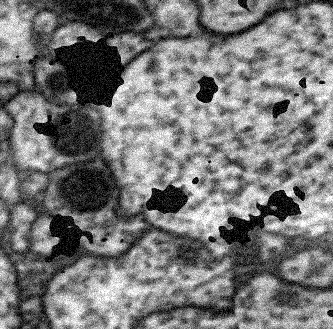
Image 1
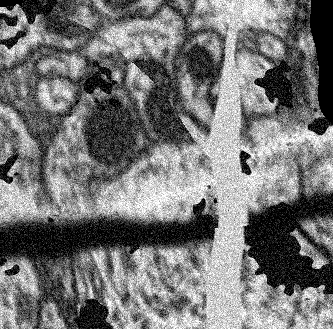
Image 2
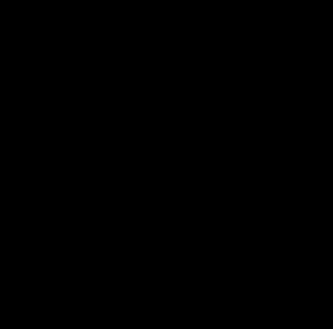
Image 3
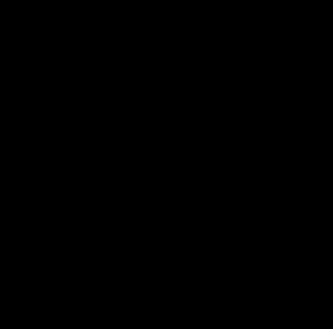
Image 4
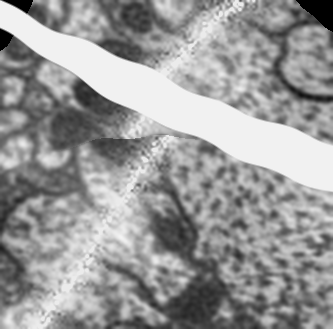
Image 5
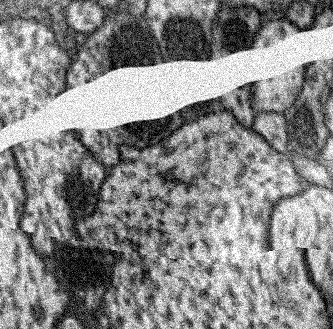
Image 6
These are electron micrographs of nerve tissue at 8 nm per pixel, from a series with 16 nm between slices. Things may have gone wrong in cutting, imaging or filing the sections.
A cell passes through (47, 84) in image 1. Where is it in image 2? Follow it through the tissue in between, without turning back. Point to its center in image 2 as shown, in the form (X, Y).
(199, 59)

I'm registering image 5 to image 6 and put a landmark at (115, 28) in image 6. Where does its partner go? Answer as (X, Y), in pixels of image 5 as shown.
(48, 135)

